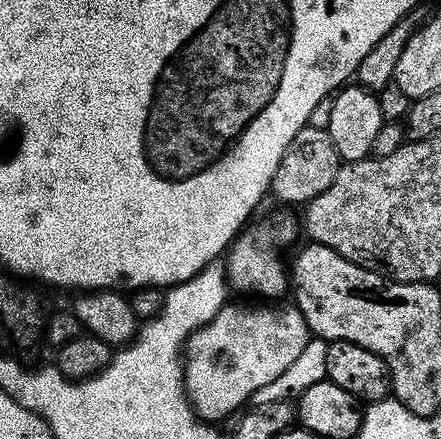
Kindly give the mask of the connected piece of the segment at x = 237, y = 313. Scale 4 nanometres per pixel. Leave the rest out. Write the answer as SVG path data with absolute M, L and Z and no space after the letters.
M224 305L209 323L205 323L191 335L185 346L183 363L183 384L187 387L187 400L191 408L208 423L219 423L222 417L230 415L234 409L242 410L248 404L247 397L258 389L274 383L283 377L299 361L299 356L307 349L309 330L298 309L250 309L247 305Z

